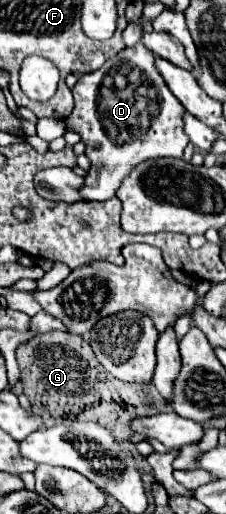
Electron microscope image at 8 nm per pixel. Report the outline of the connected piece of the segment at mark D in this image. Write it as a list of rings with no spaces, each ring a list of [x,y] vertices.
[[[140,42],[132,48],[124,48],[118,52],[104,68],[96,72],[84,74],[76,86],[72,88],[74,94],[74,110],[64,118],[66,130],[76,132],[82,136],[86,144],[86,156],[90,160],[90,170],[84,176],[84,186],[78,190],[84,200],[108,200],[116,194],[120,182],[132,168],[140,162],[152,158],[182,158],[184,148],[188,146],[188,136],[182,130],[182,114],[184,106],[176,100],[176,96],[168,90],[162,76],[158,76],[154,68],[154,54],[148,52]]]

